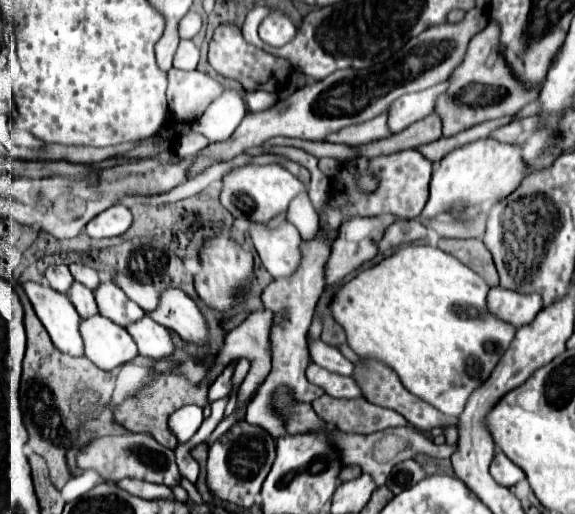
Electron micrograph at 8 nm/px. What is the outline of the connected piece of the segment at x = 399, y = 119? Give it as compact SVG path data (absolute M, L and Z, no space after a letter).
M442 82L438 86L426 88L422 92L414 94L404 94L402 98L394 100L388 110L388 126L392 132L402 132L410 124L426 118L428 114L434 112L436 98L448 90L450 82Z

